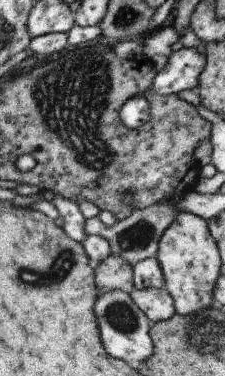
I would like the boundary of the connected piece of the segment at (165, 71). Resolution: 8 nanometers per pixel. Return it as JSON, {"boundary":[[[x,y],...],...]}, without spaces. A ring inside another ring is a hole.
{"boundary":[[[181,47],[165,59],[156,61],[156,73],[150,90],[154,94],[167,95],[180,90],[196,89],[204,63],[204,54],[192,47]]]}

